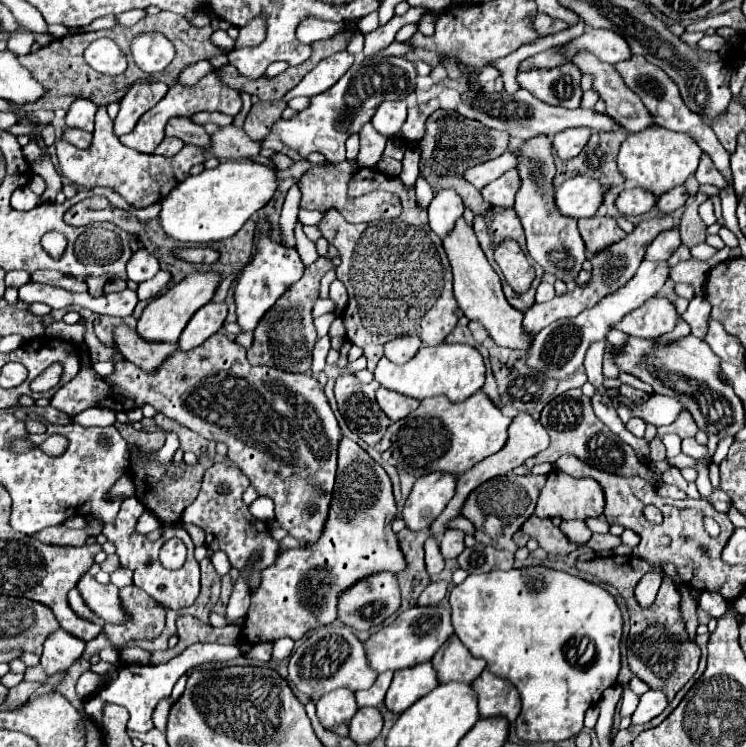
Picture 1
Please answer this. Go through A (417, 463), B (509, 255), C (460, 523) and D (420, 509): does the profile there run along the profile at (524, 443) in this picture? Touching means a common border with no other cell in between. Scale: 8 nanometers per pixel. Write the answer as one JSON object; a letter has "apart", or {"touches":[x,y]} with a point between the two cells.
{"A":{"touches":[492,454]},"B":"apart","C":{"touches":[449,521]},"D":{"touches":[447,503]}}

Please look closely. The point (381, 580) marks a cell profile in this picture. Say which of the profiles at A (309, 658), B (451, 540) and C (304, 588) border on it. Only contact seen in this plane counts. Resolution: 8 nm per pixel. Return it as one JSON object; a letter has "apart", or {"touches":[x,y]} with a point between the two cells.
{"A":{"touches":[346,625]},"B":"apart","C":{"touches":[354,584]}}

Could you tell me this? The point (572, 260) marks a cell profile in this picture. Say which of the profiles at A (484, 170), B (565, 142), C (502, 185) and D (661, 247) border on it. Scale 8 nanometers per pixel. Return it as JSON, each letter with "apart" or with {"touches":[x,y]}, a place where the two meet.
{"A":{"touches":[517,158]},"B":{"touches":[552,146]},"C":{"touches":[518,188]},"D":"apart"}

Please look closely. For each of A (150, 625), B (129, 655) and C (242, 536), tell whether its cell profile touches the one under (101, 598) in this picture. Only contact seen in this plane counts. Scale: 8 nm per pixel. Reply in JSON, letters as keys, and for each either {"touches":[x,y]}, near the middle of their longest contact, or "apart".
{"A":{"touches":[124,609]},"B":"apart","C":"apart"}

